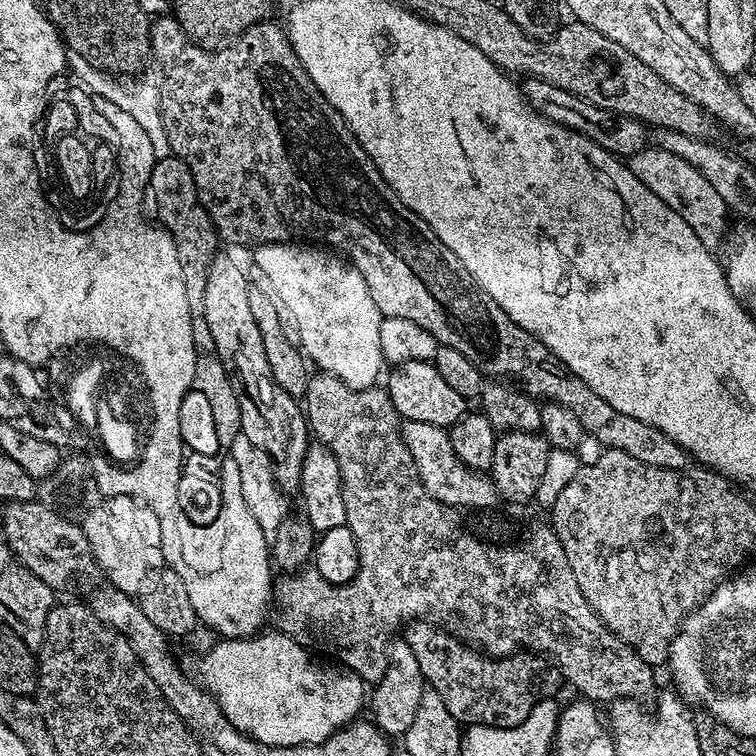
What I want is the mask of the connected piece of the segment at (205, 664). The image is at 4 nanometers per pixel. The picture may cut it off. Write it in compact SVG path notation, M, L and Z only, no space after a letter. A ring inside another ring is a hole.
M279 630L268 631L247 638L221 639L196 664L199 683L238 732L279 748L320 744L361 715L360 707L366 704L366 681L357 672L336 662L312 661L313 653L294 638Z

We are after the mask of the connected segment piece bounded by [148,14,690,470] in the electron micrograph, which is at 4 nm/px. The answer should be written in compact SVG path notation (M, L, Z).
M157 15L150 24L148 33L150 56L151 59L156 59L156 64L160 67L161 74L164 75L164 81L159 81L158 87L160 89L160 113L166 130L166 138L170 138L172 155L182 158L182 162L186 162L186 166L190 166L190 174L194 174L194 186L198 190L198 198L214 222L217 237L225 245L286 244L304 238L300 236L309 236L312 239L309 241L312 242L323 242L329 249L347 257L362 274L362 278L366 278L366 286L370 286L370 298L374 298L381 317L410 318L414 322L418 322L418 326L422 326L422 330L430 330L430 334L434 334L434 338L441 346L453 348L466 354L466 358L470 358L470 362L474 362L474 366L478 366L478 370L483 372L485 377L495 378L500 382L518 382L519 387L529 396L535 396L537 401L566 406L577 416L578 422L582 422L585 433L596 438L605 449L622 450L626 454L630 454L630 458L638 458L638 462L646 462L646 466L662 466L666 470L682 470L689 467L690 455L686 449L678 446L678 442L666 438L666 434L662 434L662 430L658 430L654 426L650 426L650 422L638 422L638 418L630 418L630 414L622 414L622 410L614 410L614 406L610 406L610 402L598 398L598 394L594 394L594 390L590 390L590 386L586 386L586 382L582 382L582 378L572 375L568 371L568 367L537 336L531 336L529 332L522 330L522 326L515 324L510 318L510 314L506 314L506 310L502 310L502 306L498 306L498 302L494 302L494 298L490 298L490 294L481 290L478 282L474 282L470 270L466 270L466 266L462 266L458 254L454 254L454 250L450 250L440 241L438 234L434 234L434 230L430 230L430 226L422 217L414 214L414 210L410 210L400 201L398 194L376 169L376 163L369 158L366 150L362 150L358 138L348 128L348 123L344 121L342 114L338 110L334 110L334 106L330 106L330 102L317 90L314 82L310 82L302 62L296 56L296 51L292 49L292 43L288 41L287 31L281 25L279 28L276 24L268 23L253 24L251 28L247 28L235 37L229 43L232 44L229 48L220 48L217 52L207 52L204 49L207 47L190 42L190 37L182 30L175 15Z

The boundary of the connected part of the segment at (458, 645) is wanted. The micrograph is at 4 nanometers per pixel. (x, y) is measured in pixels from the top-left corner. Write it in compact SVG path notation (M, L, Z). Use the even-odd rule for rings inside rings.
M428 620L409 623L406 639L410 650L414 650L414 658L418 658L425 681L446 702L446 710L464 726L518 726L536 703L555 697L562 685L559 668L547 656L531 650L513 652L510 656L485 656Z

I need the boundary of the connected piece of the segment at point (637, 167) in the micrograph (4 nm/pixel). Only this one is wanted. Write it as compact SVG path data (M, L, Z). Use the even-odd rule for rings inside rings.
M646 146L642 151L638 151L629 157L628 165L632 173L647 186L648 190L653 190L654 194L666 202L676 214L682 216L689 223L690 228L695 231L698 238L702 239L702 244L708 249L717 251L723 245L726 230L726 216L728 209L720 194L710 185L704 174L688 164L686 160L668 152L660 146Z

